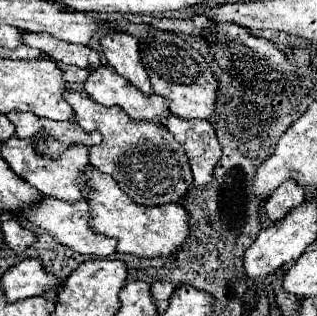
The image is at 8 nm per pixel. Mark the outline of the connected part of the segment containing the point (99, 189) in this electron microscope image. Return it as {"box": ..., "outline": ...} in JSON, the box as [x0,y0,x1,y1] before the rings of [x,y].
{"box":[86,169,190,259],"outline":[[[98,169],[86,171],[86,183],[94,189],[88,197],[92,207],[92,227],[102,233],[118,239],[116,249],[122,253],[130,253],[138,259],[156,259],[156,257],[172,257],[176,251],[182,249],[190,235],[188,215],[180,203],[166,203],[160,207],[142,207],[134,203],[118,183]]]}

